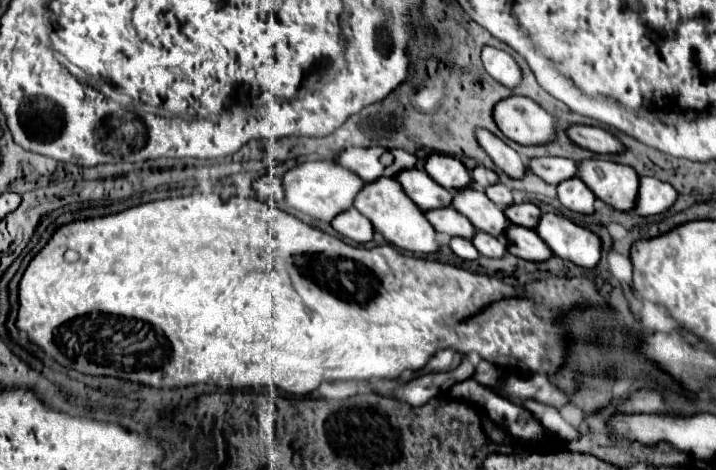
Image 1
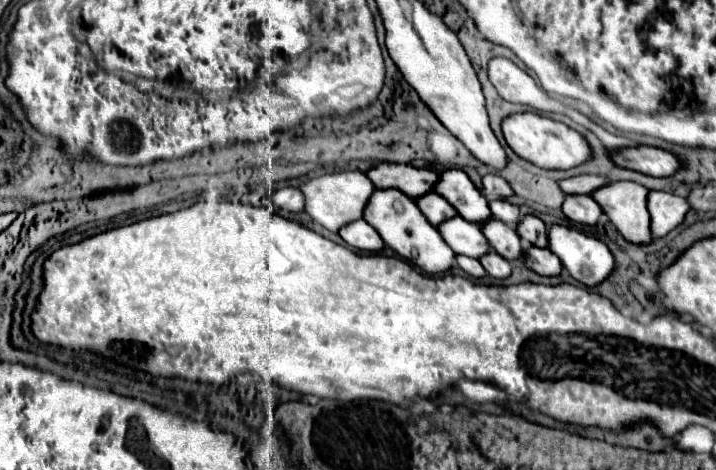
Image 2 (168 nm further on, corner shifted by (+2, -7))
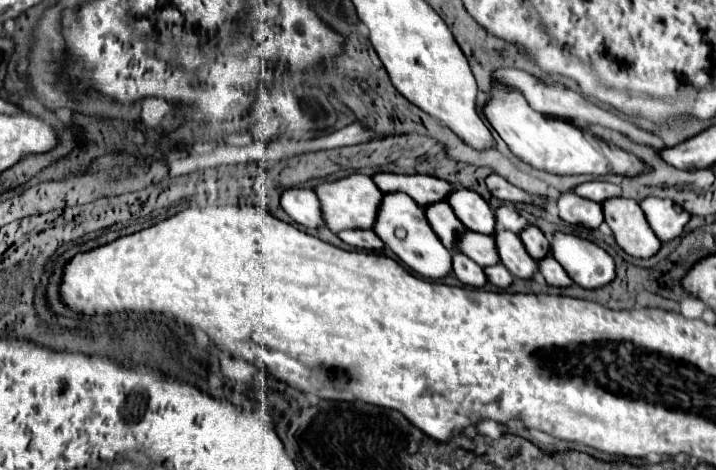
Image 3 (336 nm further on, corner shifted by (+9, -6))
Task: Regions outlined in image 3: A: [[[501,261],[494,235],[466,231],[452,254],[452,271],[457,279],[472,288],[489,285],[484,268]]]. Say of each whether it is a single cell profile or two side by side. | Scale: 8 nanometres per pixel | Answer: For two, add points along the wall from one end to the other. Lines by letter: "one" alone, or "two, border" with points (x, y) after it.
A: two, border (457, 250), (472, 258), (483, 268)

